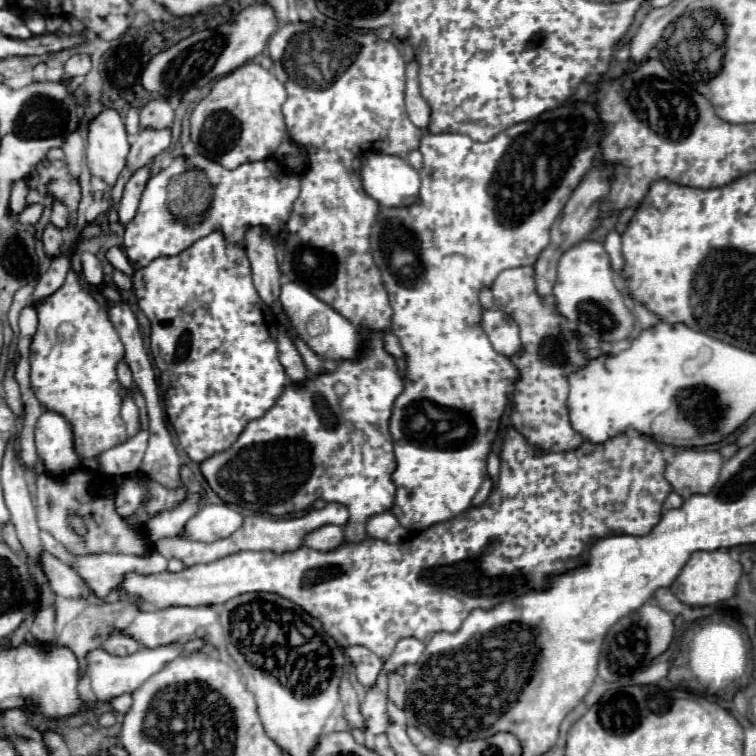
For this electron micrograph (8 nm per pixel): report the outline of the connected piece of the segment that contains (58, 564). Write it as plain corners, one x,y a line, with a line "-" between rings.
48,551
40,553
40,567
48,579
48,585
52,591
60,597
68,599
78,599
78,597
88,597
88,585
82,581
82,577
64,561
58,557
50,555

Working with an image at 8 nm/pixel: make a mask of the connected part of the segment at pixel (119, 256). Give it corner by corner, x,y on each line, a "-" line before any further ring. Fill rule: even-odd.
112,247
112,249
106,253
106,259
108,259
108,261
110,261
118,271
126,273
128,277
132,277
132,275
136,273
136,267
128,261
128,257
124,255
124,251
118,249
118,247

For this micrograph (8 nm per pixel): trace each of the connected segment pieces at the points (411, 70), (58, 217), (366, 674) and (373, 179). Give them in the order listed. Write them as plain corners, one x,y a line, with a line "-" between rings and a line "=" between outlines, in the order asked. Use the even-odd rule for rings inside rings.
412,59
406,65
406,109
408,109
408,117
410,121
420,127
420,129
428,129
430,125
430,115
432,115
432,107
428,105
428,101
422,97
420,93
420,81
418,81
418,61
=
54,201
54,207
52,207
52,223
54,223
58,229
68,227
68,209
66,209
66,205
62,205
60,201
=
362,645
346,647
346,649
344,649
344,655
352,661
358,683
360,683
364,689
376,687
378,675
380,675
380,671
382,671
382,667
384,667
384,663
380,661
380,657
378,657
376,653
372,653
372,651
368,651
368,647
362,647
=
368,151
360,159
360,177
364,191
376,199
380,205
398,207
398,205
412,205
420,191
420,175
418,171
402,157
388,155
382,151

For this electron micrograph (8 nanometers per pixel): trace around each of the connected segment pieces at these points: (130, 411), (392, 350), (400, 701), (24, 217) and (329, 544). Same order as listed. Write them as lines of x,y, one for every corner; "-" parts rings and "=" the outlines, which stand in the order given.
126,391
122,397
122,421
126,423
128,435
132,437
138,431
138,407
134,403
132,391
=
390,333
390,335
386,335
384,339
386,339
386,351
388,351
390,355
394,355
396,359
404,359
404,357
406,357
406,355
402,353
402,347
400,347
398,339
396,339
392,333
=
390,671
388,673
388,697
398,707
404,707
404,695
406,695
406,687
404,687
404,679
400,671
=
28,205
20,215
10,215
10,219
18,219
22,223
34,225
42,217
42,211
44,211
44,205
=
322,525
304,535
306,547
316,547
318,551
330,551
344,541
344,529
338,525

